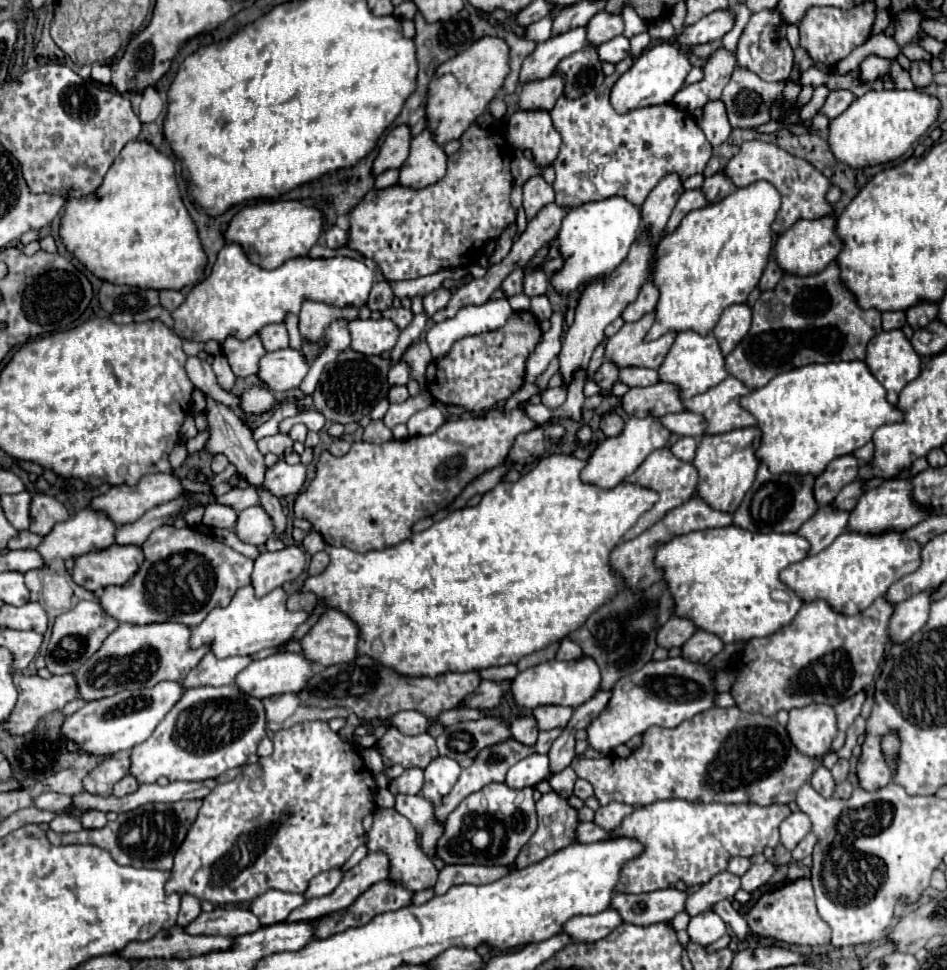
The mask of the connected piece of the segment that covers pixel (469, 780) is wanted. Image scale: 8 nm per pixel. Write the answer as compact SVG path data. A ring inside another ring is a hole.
M554 728L554 730L548 730L548 732L542 730L538 742L532 744L532 746L524 746L524 744L520 744L520 742L516 742L516 740L510 740L510 742L504 742L504 744L490 746L490 748L482 750L482 752L476 756L476 762L474 762L472 766L468 766L468 768L462 770L458 782L456 782L456 784L452 786L452 790L442 798L442 802L440 802L440 804L434 804L434 818L436 818L438 822L446 820L448 814L462 802L462 798L466 798L468 794L480 790L482 786L486 786L486 782L504 782L504 776L506 776L508 768L514 766L516 762L520 762L522 758L526 758L526 756L530 756L530 754L534 754L534 752L538 752L538 754L548 754L550 744L558 738L558 734L562 734L560 728Z

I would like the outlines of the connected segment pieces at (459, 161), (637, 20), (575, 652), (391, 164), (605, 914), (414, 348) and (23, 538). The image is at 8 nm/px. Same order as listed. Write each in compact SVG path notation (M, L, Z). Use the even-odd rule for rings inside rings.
M472 124L462 134L462 146L448 158L448 172L436 184L426 188L408 188L394 184L384 190L372 188L350 212L350 238L348 248L360 252L364 258L378 262L388 282L412 280L434 274L440 268L468 268L476 264L484 252L484 246L498 236L516 220L516 210L510 204L512 174L510 160L512 148L506 138L494 130Z
M624 4L624 8L622 8L622 18L624 18L624 24L626 24L626 28L624 28L624 36L626 36L626 38L632 38L632 36L642 34L642 32L648 30L646 22L636 14L636 10L634 10L630 4Z
M566 638L566 640L560 642L558 654L556 654L558 660L576 660L580 656L582 656L582 650L580 650L580 646L576 642L572 642L570 638Z
M406 124L396 126L386 136L384 144L380 146L380 154L378 154L378 158L374 162L374 168L372 168L374 174L380 174L388 168L400 168L410 154L410 140L412 140L410 126L406 126Z
M606 908L598 914L570 918L570 922L566 922L566 930L574 934L574 942L596 942L596 940L606 938L622 922L624 920L618 910Z
M420 340L420 342L412 344L412 346L404 352L402 360L404 360L404 362L412 362L412 378L416 378L416 380L422 384L422 382L424 382L426 366L428 366L434 358L432 358L426 342Z
M22 530L16 538L12 538L8 542L8 548L10 550L16 550L16 548L38 548L42 544L44 536L38 536L38 534L32 534L28 530Z

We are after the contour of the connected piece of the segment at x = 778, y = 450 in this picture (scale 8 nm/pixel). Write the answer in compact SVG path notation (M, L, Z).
M826 362L826 364L808 364L794 368L790 372L774 376L766 386L754 390L742 398L742 408L750 410L762 430L762 444L758 448L758 458L762 464L770 466L774 472L798 472L798 474L822 474L838 456L852 454L872 440L876 428L892 422L902 422L904 412L886 400L884 386L874 378L866 362Z

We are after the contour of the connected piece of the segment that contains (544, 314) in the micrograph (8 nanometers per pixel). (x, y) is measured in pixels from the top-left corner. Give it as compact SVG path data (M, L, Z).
M534 296L532 298L532 306L530 306L530 312L542 322L542 320L548 320L552 316L552 308L550 308L550 302L546 296Z

